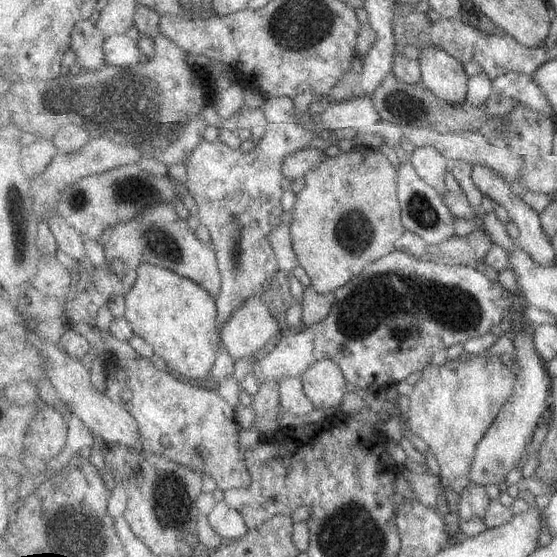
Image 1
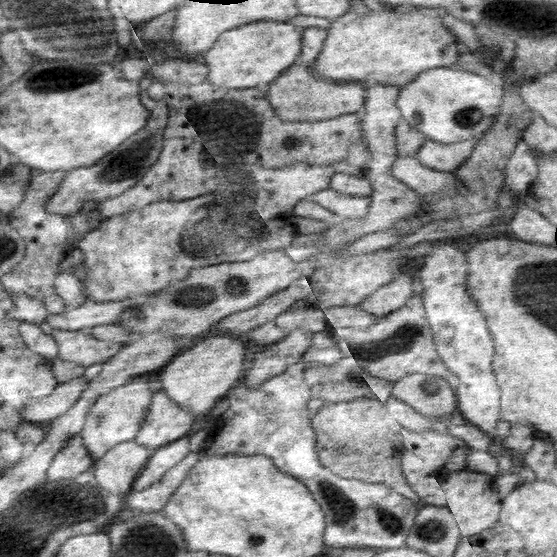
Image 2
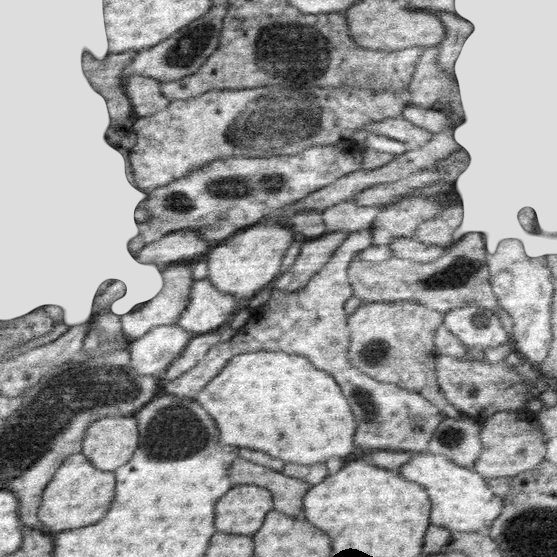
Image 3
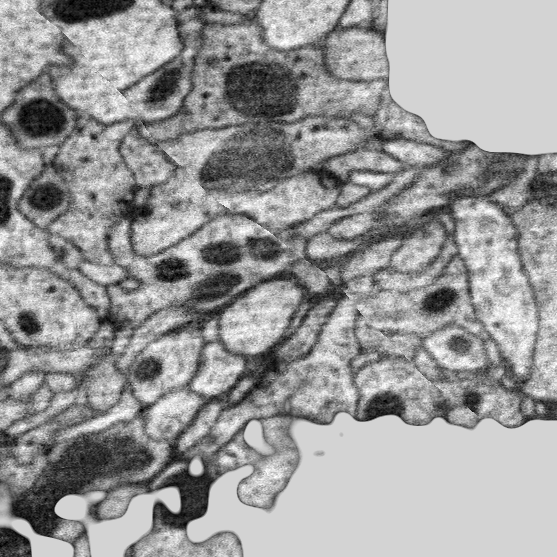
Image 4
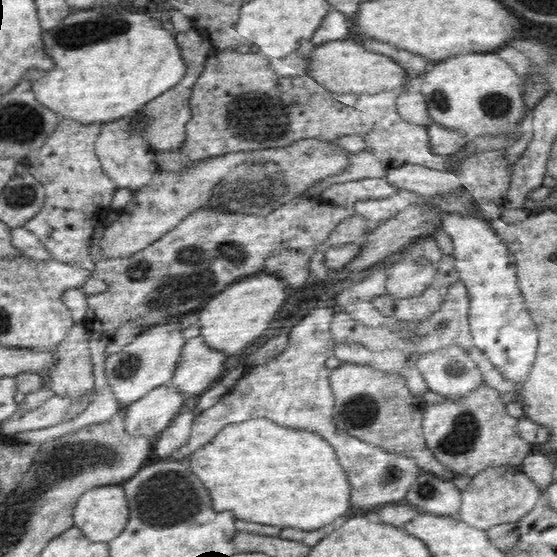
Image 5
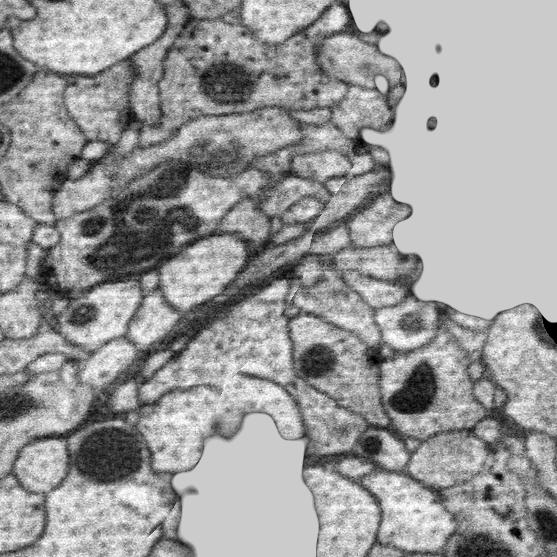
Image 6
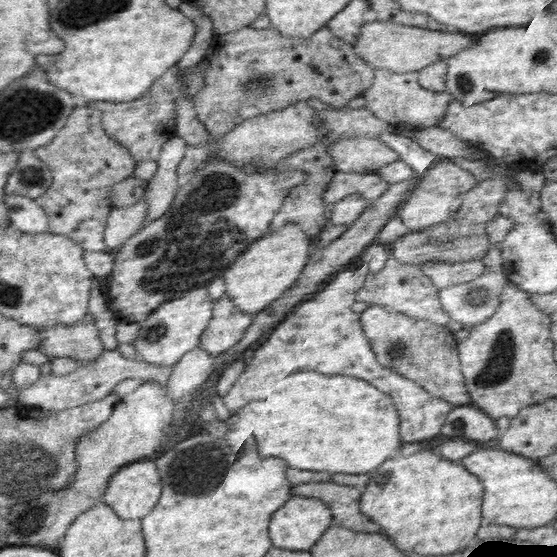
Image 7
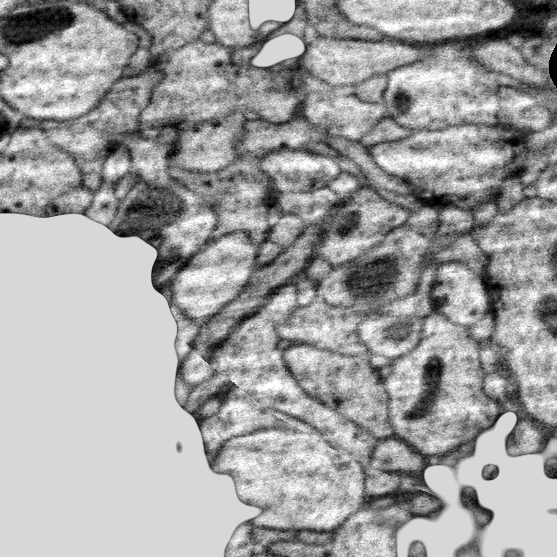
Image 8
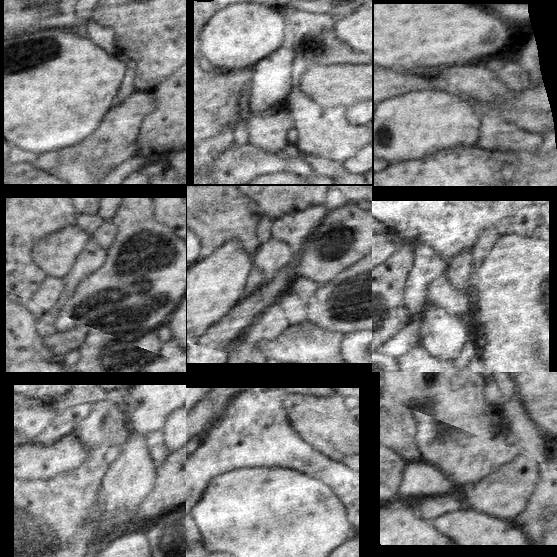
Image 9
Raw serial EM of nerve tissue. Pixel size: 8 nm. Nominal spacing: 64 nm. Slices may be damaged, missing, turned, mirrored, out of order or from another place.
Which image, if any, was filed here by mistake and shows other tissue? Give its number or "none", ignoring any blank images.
1

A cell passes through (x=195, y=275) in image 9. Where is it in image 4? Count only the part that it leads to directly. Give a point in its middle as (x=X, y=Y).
(x=252, y=324)

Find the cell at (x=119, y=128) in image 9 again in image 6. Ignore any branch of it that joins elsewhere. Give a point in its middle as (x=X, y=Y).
(x=100, y=106)

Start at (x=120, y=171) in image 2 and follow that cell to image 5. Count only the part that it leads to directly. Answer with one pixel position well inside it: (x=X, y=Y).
(x=165, y=120)

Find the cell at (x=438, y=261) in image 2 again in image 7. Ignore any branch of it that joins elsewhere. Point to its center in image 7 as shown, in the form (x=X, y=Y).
(x=532, y=257)

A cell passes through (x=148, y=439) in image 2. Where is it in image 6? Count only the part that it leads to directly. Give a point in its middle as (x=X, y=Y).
(x=155, y=319)

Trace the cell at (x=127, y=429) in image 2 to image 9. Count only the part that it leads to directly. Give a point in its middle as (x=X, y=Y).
(x=150, y=401)

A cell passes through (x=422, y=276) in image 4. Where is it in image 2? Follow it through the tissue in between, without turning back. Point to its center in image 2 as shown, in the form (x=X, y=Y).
(x=350, y=317)

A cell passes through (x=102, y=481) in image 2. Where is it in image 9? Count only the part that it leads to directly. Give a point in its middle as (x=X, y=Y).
(x=180, y=428)

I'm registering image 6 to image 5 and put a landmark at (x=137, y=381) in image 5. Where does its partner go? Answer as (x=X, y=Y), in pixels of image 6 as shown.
(x=86, y=336)

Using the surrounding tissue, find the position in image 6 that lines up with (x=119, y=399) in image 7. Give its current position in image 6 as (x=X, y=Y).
(x=43, y=372)

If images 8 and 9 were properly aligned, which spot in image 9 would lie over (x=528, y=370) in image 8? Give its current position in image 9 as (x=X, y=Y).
(x=526, y=380)

